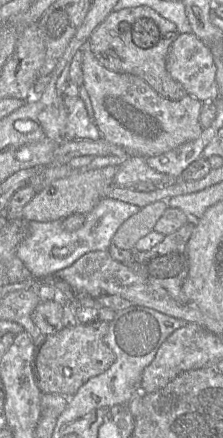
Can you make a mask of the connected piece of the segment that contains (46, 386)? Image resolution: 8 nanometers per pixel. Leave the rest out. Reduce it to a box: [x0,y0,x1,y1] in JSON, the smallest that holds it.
[32,322,115,397]

